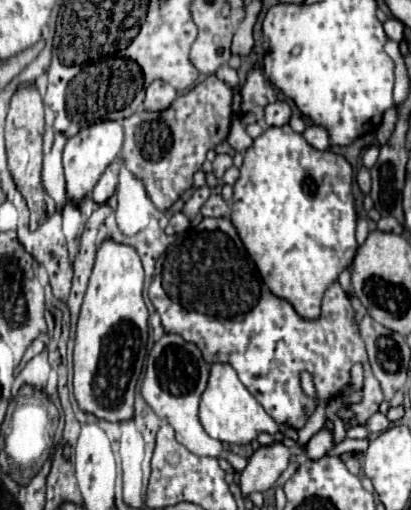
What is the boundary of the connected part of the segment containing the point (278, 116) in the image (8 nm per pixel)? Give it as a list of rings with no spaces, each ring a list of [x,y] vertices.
[[[285,100],[273,102],[265,108],[265,122],[267,126],[283,126],[291,118],[291,106]]]

